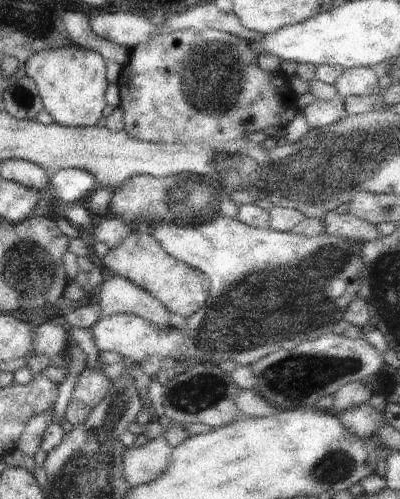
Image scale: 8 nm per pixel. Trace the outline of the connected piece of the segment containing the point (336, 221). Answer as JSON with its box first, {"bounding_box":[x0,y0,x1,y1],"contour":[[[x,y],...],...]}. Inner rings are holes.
{"bounding_box":[320,210,382,242],"contour":[[[327,210],[325,216],[322,216],[320,220],[326,232],[331,236],[365,242],[382,236],[377,232],[376,225],[357,218],[351,213],[338,214],[335,210]]]}

